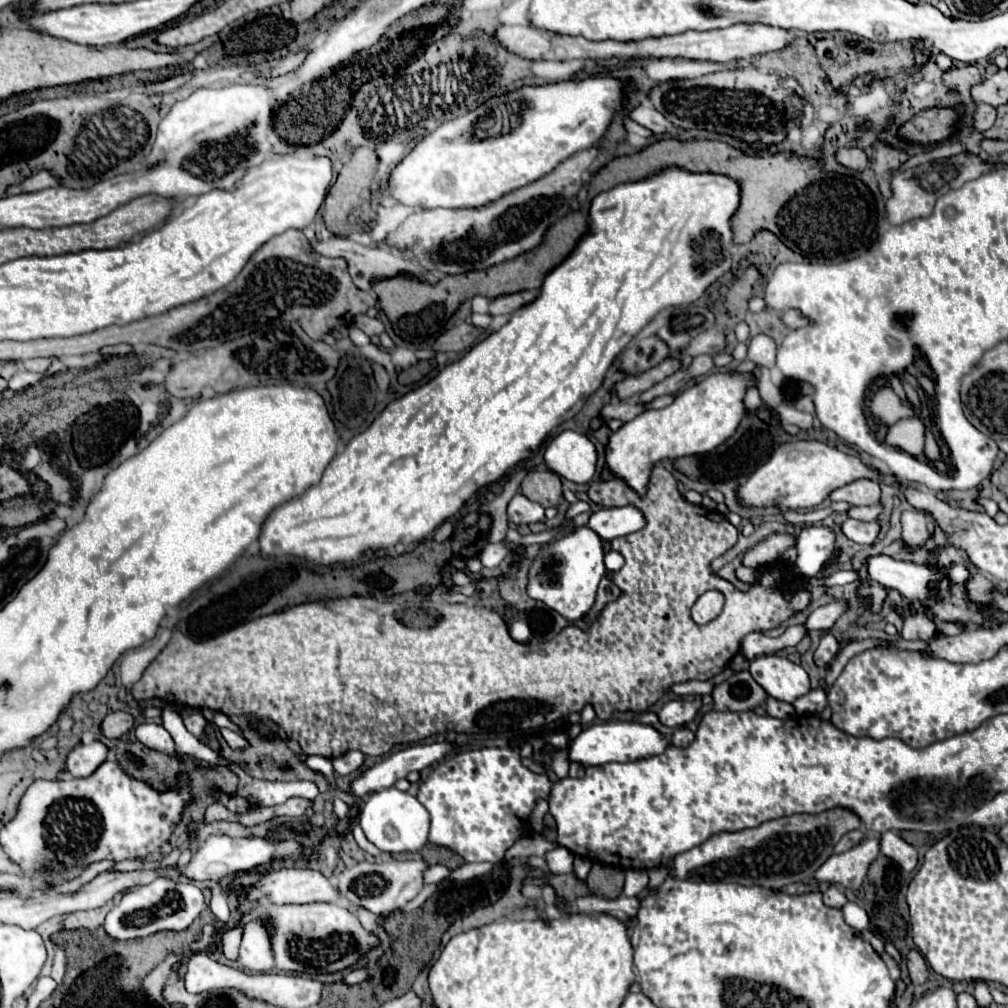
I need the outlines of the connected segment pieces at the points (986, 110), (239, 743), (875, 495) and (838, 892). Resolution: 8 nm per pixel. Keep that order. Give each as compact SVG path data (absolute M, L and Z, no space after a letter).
M976 105L976 111L972 115L972 129L974 131L986 131L994 125L996 109L990 109L990 105Z
M220 729L222 731L222 737L226 739L226 743L232 747L232 749L246 749L246 747L250 747L250 743L244 739L244 737L240 737L238 733L234 733L234 731L230 731L230 729Z
M858 479L850 485L844 485L830 493L832 501L846 501L850 505L878 505L880 503L880 485L870 479Z
M830 885L830 887L824 891L824 901L826 901L826 905L830 905L830 907L838 907L838 909L840 909L848 899L846 899L846 895L842 893L842 889Z

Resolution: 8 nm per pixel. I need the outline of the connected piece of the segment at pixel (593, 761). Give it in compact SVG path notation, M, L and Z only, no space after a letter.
M610 721L610 723L594 723L586 731L582 731L570 743L570 761L580 761L582 765L604 765L610 761L636 761L644 757L654 757L664 753L670 741L656 731L652 725L630 723L630 721Z

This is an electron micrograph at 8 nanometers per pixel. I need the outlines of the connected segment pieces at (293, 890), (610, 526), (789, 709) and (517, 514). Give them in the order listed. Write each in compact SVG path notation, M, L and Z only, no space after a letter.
M282 867L264 875L250 891L252 901L262 897L276 903L336 903L341 905L340 891L324 873L308 867Z
M626 505L626 507L600 509L600 511L592 513L588 525L602 539L612 541L616 537L624 537L624 535L630 535L634 531L640 531L646 525L646 517L642 515L640 509Z
M768 697L766 701L766 711L770 717L776 717L776 719L788 719L794 715L794 707L790 703L784 703L784 701L778 701L774 697Z
M516 493L508 505L508 519L516 525L520 523L538 523L544 519L544 507L530 501L522 493Z

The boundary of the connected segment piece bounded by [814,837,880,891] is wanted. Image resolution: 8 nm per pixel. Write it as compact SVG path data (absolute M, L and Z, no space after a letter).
M864 837L856 847L832 855L818 871L816 879L818 881L828 881L828 883L838 883L846 889L860 889L870 863L880 855L880 839L878 837Z

